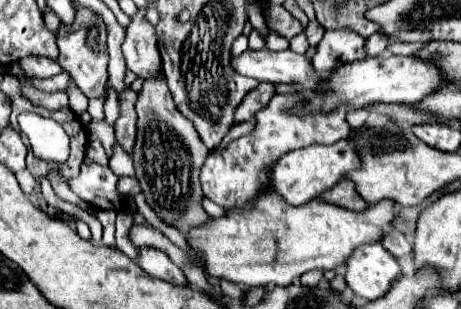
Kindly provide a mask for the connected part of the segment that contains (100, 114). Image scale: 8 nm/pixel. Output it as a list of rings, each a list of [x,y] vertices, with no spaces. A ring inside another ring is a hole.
[[[105,89],[105,93],[101,97],[91,97],[89,99],[89,113],[91,113],[93,121],[101,121],[105,117],[105,111],[103,111],[105,97],[107,97],[107,89]]]

